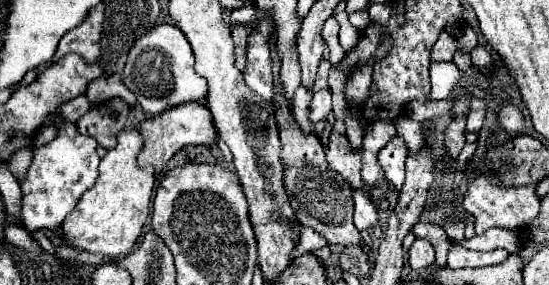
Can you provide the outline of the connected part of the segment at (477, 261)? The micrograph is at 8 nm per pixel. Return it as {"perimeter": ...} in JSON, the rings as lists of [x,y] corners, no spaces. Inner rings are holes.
{"perimeter":[[[452,243],[452,249],[448,253],[448,267],[460,269],[460,267],[486,267],[486,265],[496,265],[502,263],[508,257],[504,249],[496,249],[490,253],[476,253],[468,251],[456,243]]]}

